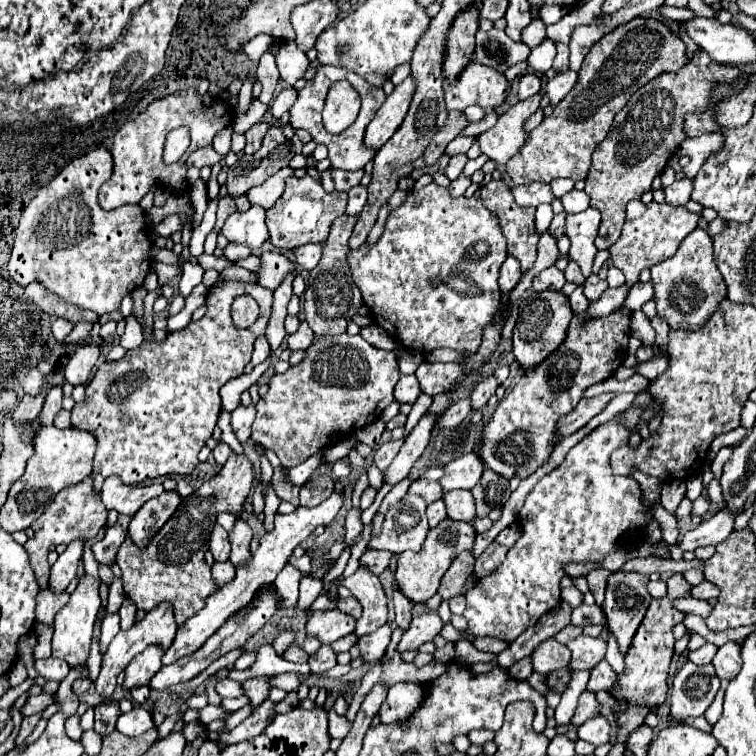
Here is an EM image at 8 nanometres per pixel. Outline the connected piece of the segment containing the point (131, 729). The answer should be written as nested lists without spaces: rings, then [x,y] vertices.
[[[133,707],[129,713],[123,713],[119,719],[117,719],[117,731],[121,731],[123,735],[141,735],[149,729],[153,729],[155,723],[153,723],[153,717],[147,709],[143,707]]]

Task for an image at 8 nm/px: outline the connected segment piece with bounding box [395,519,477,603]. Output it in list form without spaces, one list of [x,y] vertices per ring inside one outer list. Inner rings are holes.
[[[453,519],[441,521],[437,527],[433,527],[427,533],[427,539],[425,539],[425,545],[421,547],[421,551],[417,551],[417,553],[405,551],[405,553],[397,555],[397,569],[395,569],[397,589],[413,603],[425,603],[427,599],[431,599],[437,593],[439,583],[441,583],[445,571],[449,569],[451,561],[465,549],[473,547],[475,535],[477,533],[471,523],[459,523]]]

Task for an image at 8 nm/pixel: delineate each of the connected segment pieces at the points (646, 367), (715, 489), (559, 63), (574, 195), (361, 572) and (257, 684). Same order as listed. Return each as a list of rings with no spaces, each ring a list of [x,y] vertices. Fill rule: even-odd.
[[[629,355],[625,361],[623,361],[625,367],[633,367],[639,375],[647,377],[649,381],[659,377],[665,369],[667,369],[667,359],[661,357],[661,355],[655,355],[653,359],[649,361],[637,361],[637,355]]]
[[[713,479],[713,481],[709,483],[707,493],[709,493],[709,499],[711,499],[715,505],[725,507],[725,501],[723,501],[723,495],[721,495],[721,487],[719,487],[719,481],[717,481],[717,479]]]
[[[559,41],[555,43],[555,47],[557,47],[557,55],[555,55],[553,67],[561,73],[561,71],[569,69],[569,47],[565,43],[559,43]]]
[[[573,189],[561,197],[561,203],[563,203],[565,213],[581,213],[581,211],[589,209],[589,195],[585,191]]]
[[[359,567],[351,577],[339,581],[339,585],[347,587],[363,607],[363,615],[357,619],[355,627],[357,637],[373,633],[387,623],[387,597],[379,579],[369,573],[367,567]]]
[[[253,677],[253,679],[247,679],[247,681],[241,683],[241,687],[245,691],[245,697],[249,697],[249,705],[251,707],[259,707],[269,697],[269,691],[271,691],[269,677]]]

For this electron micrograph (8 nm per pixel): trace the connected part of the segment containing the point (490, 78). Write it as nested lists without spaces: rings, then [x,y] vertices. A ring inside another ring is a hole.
[[[469,63],[455,85],[445,83],[447,109],[463,111],[469,105],[493,109],[507,99],[509,91],[511,83],[505,79],[503,73],[489,69],[487,65]]]

